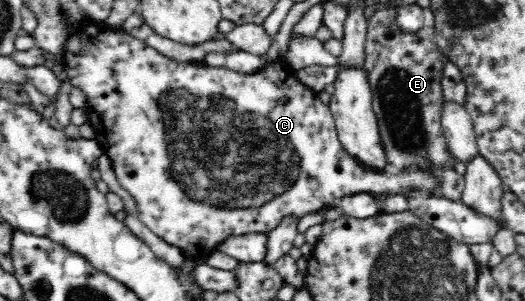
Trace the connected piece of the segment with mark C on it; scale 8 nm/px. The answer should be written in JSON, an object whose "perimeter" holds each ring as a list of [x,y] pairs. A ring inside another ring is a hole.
{"perimeter":[[[87,19],[75,31],[67,33],[65,52],[62,54],[65,72],[71,84],[80,88],[86,96],[87,120],[95,127],[95,140],[103,147],[104,154],[107,154],[113,162],[118,182],[136,202],[136,214],[138,219],[153,231],[158,237],[177,248],[181,249],[187,259],[204,259],[216,250],[217,245],[226,238],[235,235],[249,234],[251,232],[262,232],[268,234],[273,228],[279,226],[279,222],[292,214],[299,219],[311,212],[321,212],[338,200],[358,193],[371,193],[376,197],[393,195],[405,195],[410,191],[421,191],[423,194],[436,192],[440,181],[433,173],[425,173],[413,168],[413,171],[402,170],[400,174],[390,174],[383,170],[365,167],[361,161],[345,152],[337,136],[337,127],[333,118],[330,106],[325,105],[314,90],[309,89],[297,79],[295,70],[285,61],[285,57],[275,60],[252,73],[235,72],[226,68],[209,66],[201,62],[176,62],[167,56],[150,48],[130,33],[121,32],[104,21],[93,22]]]}

